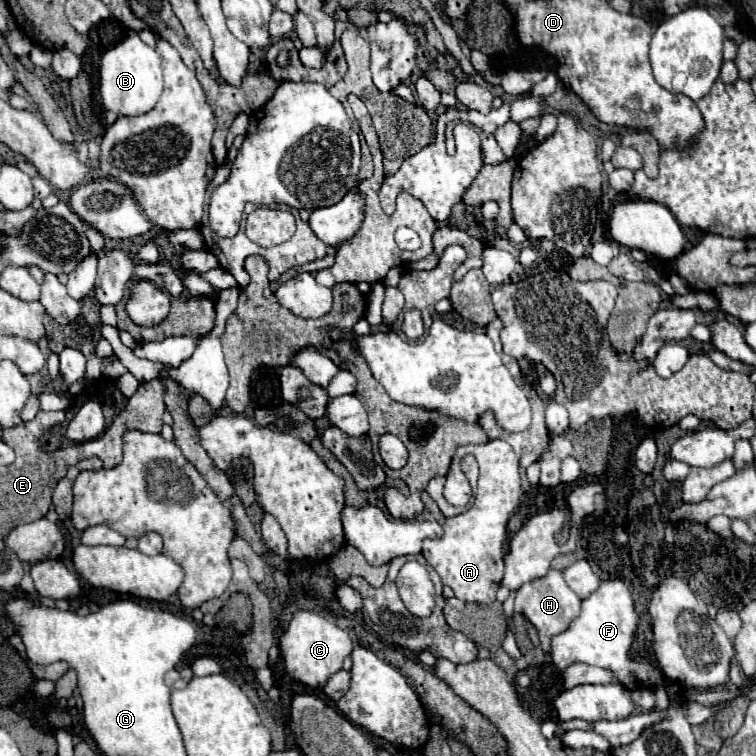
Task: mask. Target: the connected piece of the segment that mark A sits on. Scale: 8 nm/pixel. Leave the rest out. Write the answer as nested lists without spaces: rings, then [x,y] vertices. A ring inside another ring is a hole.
[[[493,439],[485,445],[461,447],[457,451],[457,455],[453,457],[449,471],[455,471],[455,467],[461,467],[463,455],[469,455],[469,453],[475,455],[475,459],[479,463],[479,481],[477,481],[475,501],[465,513],[461,513],[457,517],[449,517],[445,521],[443,539],[427,539],[423,543],[423,557],[439,573],[443,585],[449,585],[453,589],[457,599],[461,599],[465,603],[493,603],[495,593],[497,593],[501,579],[503,579],[503,543],[507,542],[507,523],[523,499],[521,477],[519,477],[519,459],[509,443],[505,443],[501,439]]]

